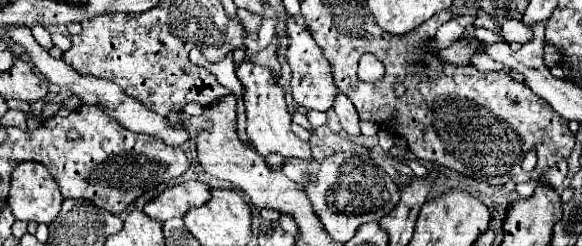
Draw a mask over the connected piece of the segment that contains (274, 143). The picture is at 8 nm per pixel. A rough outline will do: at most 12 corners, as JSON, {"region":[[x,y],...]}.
{"region":[[243,63],[247,135],[259,155],[311,159],[269,67]]}

